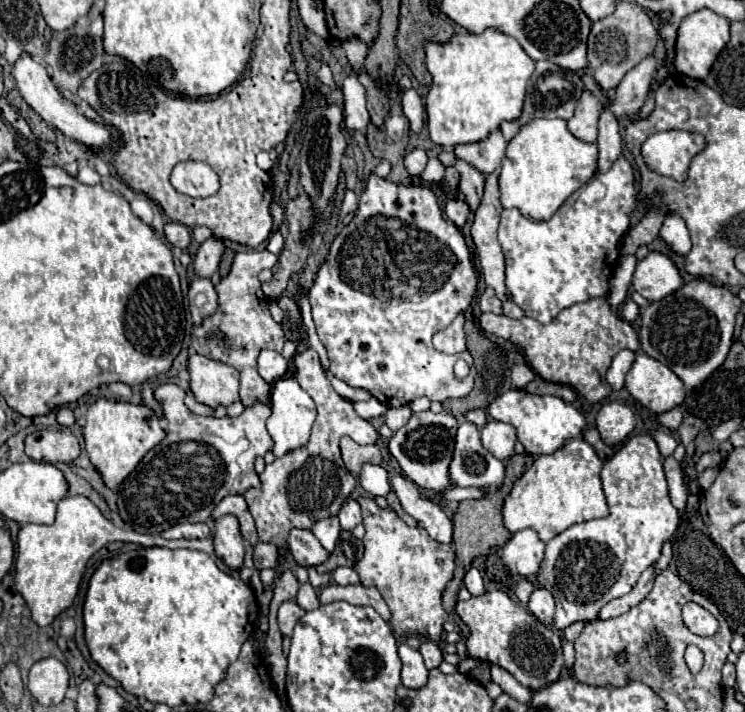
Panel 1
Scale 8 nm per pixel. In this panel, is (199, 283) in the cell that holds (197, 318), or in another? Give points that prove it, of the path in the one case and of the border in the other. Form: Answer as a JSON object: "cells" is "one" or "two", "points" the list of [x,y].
{"cells":"one","points":[[192,297]]}

